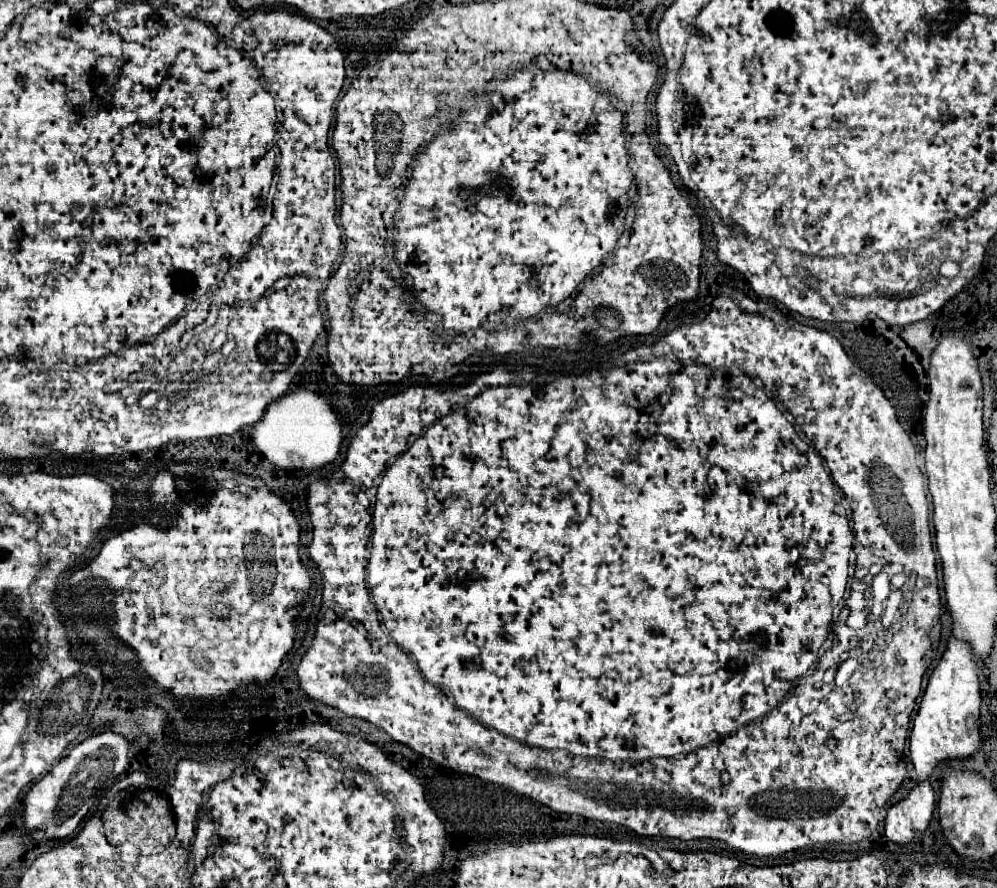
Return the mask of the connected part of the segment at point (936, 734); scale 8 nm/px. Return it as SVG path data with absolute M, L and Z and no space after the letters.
M953 634L947 638L947 648L933 668L923 700L913 718L911 728L911 762L919 780L929 780L933 768L941 760L969 756L979 746L979 722L969 722L969 718L979 718L981 694L977 680L977 666L971 658L971 648L965 640L957 640Z

